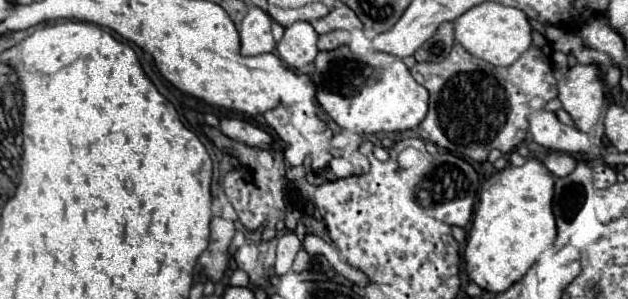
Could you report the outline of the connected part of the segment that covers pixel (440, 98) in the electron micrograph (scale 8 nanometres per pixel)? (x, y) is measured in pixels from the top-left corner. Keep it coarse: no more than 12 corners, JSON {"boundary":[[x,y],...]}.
{"boundary":[[539,31],[501,69],[455,45],[415,63],[429,91],[417,135],[487,161],[525,141],[557,97]]}

